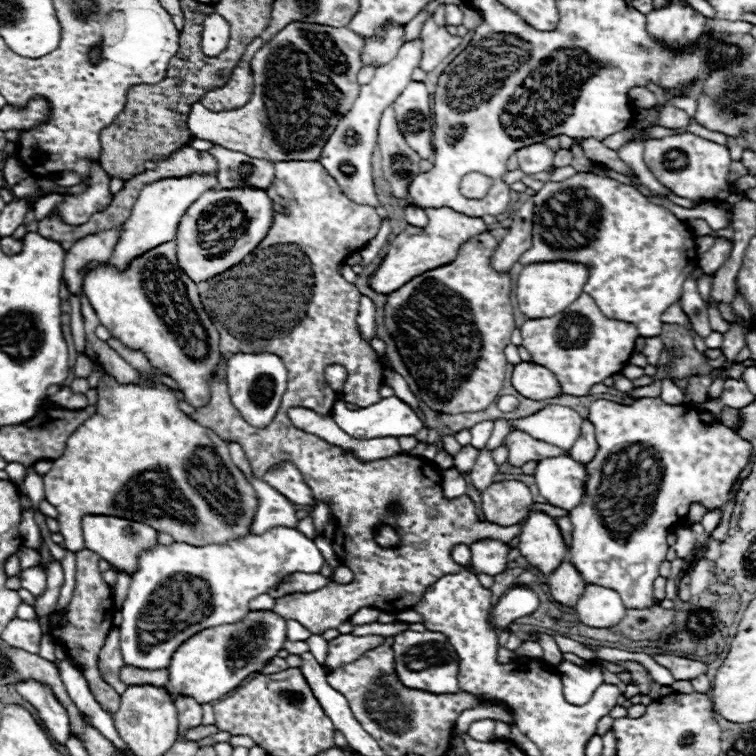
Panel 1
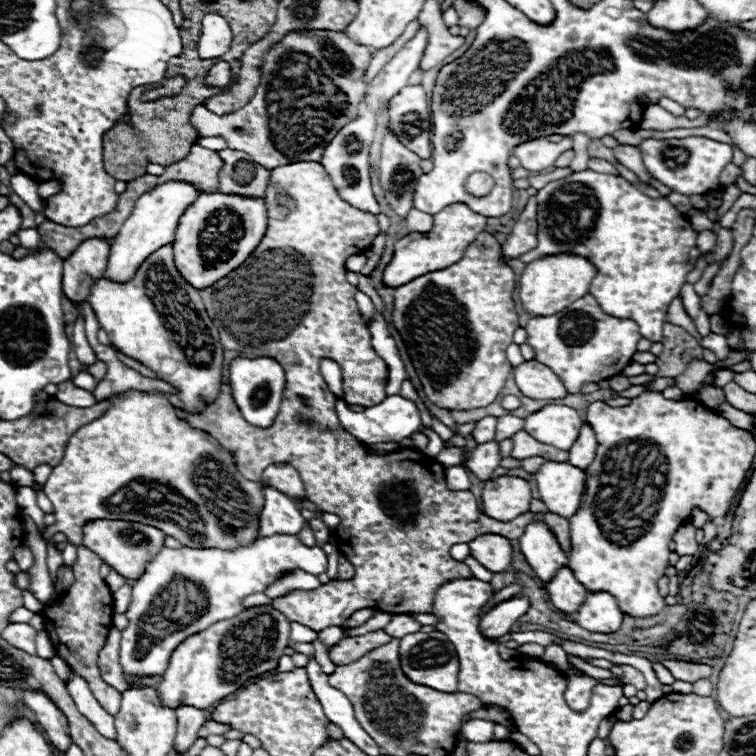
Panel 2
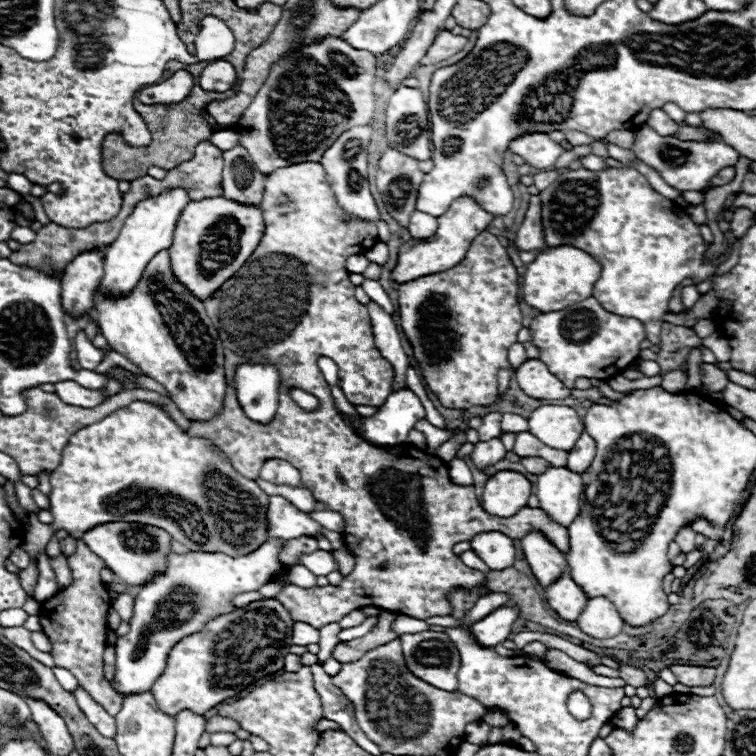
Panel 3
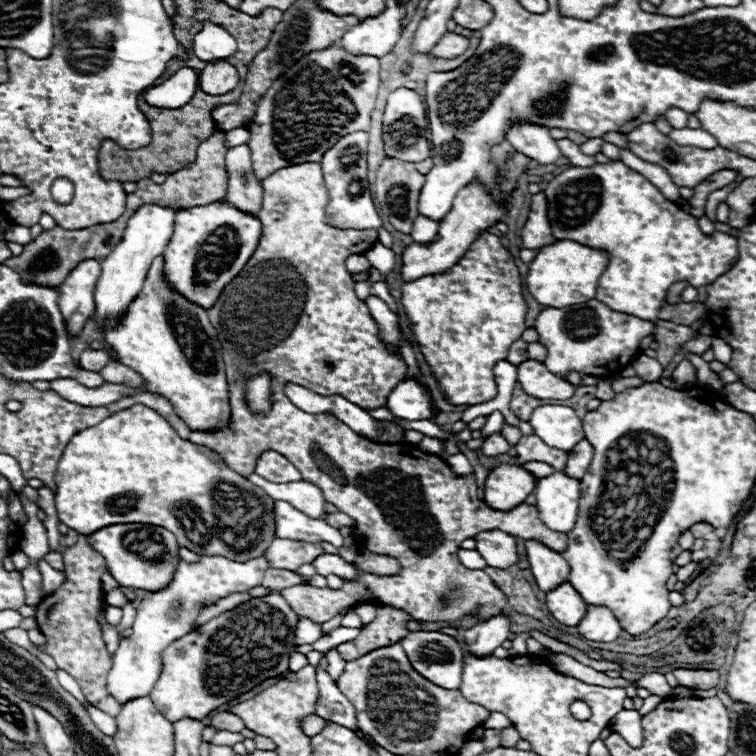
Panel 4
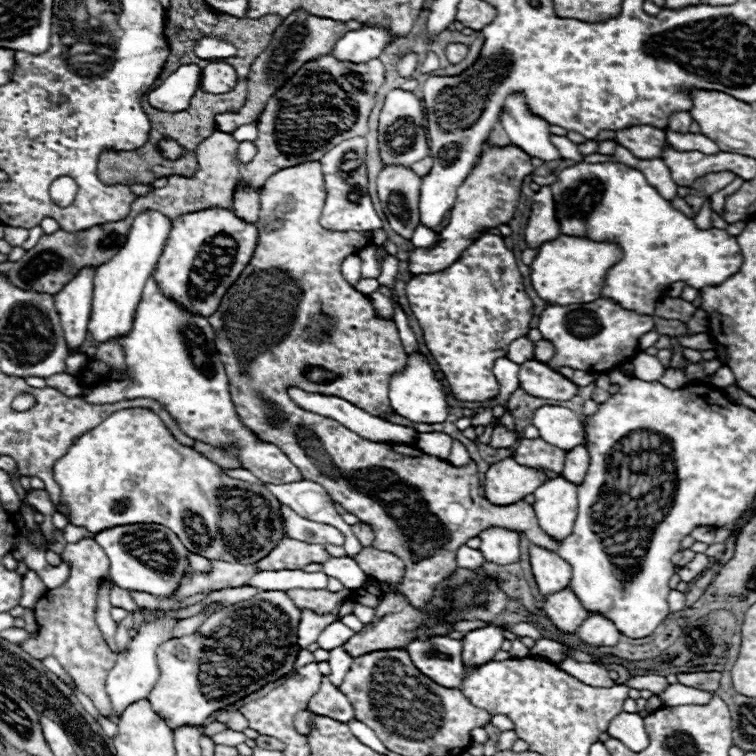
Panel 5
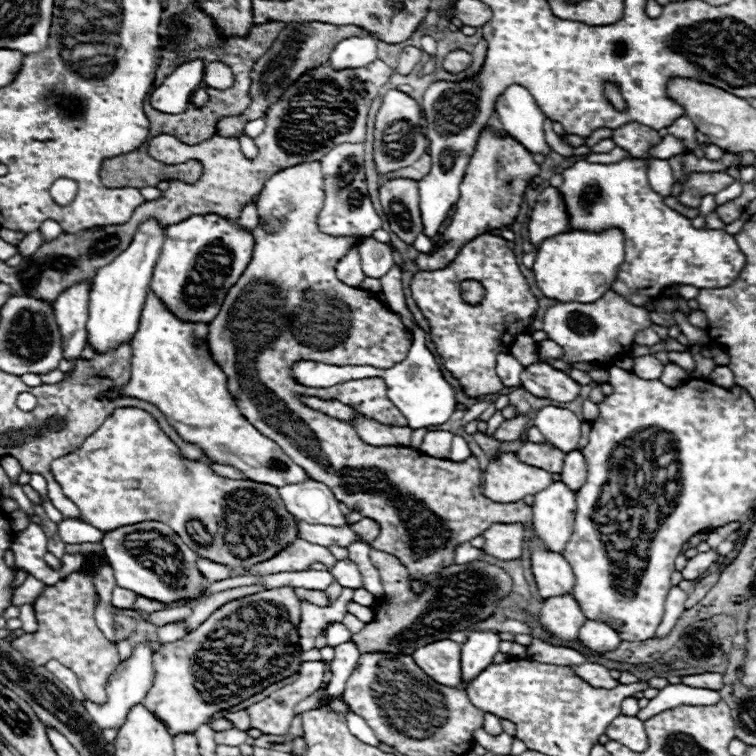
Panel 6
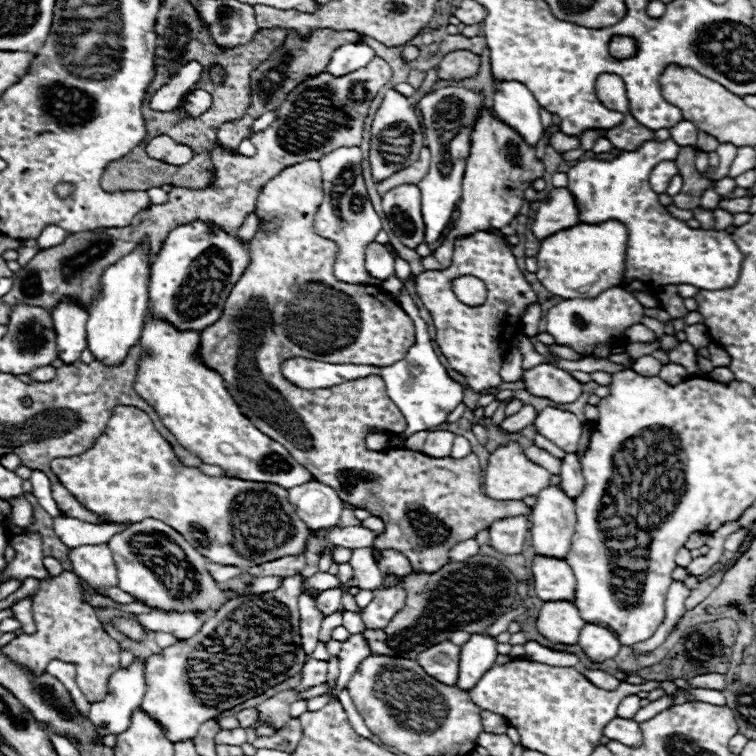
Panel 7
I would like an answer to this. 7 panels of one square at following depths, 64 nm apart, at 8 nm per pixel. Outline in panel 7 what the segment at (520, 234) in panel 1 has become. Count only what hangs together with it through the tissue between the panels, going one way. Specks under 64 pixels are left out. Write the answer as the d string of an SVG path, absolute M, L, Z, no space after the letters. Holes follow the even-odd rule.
M554 188L550 190L548 200L540 204L532 232L538 240L544 240L556 234L558 230L574 226L576 222L578 222L578 208L572 192L568 188Z

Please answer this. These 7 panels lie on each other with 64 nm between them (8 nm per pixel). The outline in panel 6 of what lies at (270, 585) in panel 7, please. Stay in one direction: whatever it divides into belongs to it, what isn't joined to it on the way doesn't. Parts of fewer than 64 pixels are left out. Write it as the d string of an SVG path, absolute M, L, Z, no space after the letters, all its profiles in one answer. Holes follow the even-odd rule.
M252 584L252 586L240 586L240 588L230 588L230 590L222 590L222 592L218 592L218 594L212 594L210 598L206 598L206 600L194 604L192 614L186 616L186 618L180 620L180 622L186 624L188 632L192 632L192 630L196 630L220 604L226 604L226 602L230 602L230 600L236 600L236 598L242 598L242 596L248 596L248 594L254 594L254 592L260 592L260 590L264 590L264 588L266 588L266 586L262 586L262 584Z

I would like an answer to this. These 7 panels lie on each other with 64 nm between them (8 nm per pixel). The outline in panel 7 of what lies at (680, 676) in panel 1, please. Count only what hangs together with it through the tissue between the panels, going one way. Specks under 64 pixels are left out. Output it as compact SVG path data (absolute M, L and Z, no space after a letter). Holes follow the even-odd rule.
M702 674L688 682L694 688L708 688L708 690L724 690L726 688L726 678L722 674Z

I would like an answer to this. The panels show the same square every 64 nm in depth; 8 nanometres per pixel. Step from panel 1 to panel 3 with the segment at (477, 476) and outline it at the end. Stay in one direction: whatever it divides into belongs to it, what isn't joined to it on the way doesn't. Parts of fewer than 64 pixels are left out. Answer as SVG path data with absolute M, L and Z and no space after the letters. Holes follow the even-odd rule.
M492 438L492 440L476 444L476 448L472 452L472 462L478 468L484 468L488 464L494 464L494 462L502 460L504 456L506 456L506 448L504 448L502 440L500 438Z

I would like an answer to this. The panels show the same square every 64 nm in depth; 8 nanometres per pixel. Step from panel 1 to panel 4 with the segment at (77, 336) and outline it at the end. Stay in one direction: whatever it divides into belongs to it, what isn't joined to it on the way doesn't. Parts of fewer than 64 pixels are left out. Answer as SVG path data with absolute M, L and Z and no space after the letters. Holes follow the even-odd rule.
M88 348L80 354L80 366L90 370L90 372L100 372L108 362L110 362L110 358L102 350L90 350Z

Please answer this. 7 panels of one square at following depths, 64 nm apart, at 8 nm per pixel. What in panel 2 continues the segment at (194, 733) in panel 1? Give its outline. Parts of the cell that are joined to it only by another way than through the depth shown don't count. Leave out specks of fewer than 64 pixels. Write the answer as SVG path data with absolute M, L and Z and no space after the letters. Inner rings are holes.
M206 720L206 722L204 722L204 726L200 728L198 738L206 738L206 736L210 736L210 734L224 734L224 732L228 732L228 730L230 730L230 726L222 724L222 722L216 722L216 720Z

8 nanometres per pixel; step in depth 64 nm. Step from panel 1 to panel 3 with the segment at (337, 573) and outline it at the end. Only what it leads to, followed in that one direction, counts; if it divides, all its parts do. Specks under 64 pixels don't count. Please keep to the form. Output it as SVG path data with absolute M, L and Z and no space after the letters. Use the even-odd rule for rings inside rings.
M342 546L342 548L334 550L334 554L336 554L336 560L340 562L340 566L344 566L344 576L348 576L354 570L354 564L356 564L352 552L346 546Z

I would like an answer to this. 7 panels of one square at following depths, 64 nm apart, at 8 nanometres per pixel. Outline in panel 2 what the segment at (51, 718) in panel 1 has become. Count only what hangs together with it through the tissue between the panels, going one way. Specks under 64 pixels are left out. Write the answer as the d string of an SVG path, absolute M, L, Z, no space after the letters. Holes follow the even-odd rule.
M32 690L22 692L22 700L30 706L30 710L36 716L36 722L44 728L46 740L60 752L66 752L72 744L72 738L68 734L68 720L64 714L48 700L44 694L36 694Z

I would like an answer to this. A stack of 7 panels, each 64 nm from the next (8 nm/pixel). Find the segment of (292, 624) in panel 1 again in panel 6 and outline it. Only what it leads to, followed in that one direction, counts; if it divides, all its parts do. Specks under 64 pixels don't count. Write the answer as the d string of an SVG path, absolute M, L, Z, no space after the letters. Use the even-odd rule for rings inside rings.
M344 588L340 598L336 600L336 604L328 606L328 608L320 608L320 606L310 604L306 600L300 602L300 608L302 608L302 620L300 620L300 626L298 626L300 648L312 650L314 642L316 642L316 636L320 634L322 626L326 622L332 622L332 620L340 622L344 618L344 614L346 614L346 602L352 598L352 594L354 594L354 590Z

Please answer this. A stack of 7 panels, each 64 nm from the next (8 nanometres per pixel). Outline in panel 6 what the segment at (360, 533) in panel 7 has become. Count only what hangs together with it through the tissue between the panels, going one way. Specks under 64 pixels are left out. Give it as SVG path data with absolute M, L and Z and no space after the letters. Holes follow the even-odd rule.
M300 522L300 538L308 540L312 544L320 546L350 546L352 542L360 542L360 536L350 526L312 526L306 522Z

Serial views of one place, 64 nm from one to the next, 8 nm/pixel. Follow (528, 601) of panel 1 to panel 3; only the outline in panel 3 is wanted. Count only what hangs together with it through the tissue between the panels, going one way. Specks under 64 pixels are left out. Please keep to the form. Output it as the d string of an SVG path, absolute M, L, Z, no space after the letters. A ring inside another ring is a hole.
M498 608L494 612L490 612L486 618L478 620L472 626L472 636L476 638L476 642L480 646L498 646L504 640L508 640L510 636L510 628L514 624L514 620L518 618L518 610L516 608Z

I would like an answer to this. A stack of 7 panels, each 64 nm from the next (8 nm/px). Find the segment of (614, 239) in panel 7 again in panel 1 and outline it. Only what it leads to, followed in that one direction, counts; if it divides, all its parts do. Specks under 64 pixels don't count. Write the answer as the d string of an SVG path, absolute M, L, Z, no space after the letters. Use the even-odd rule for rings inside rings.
M536 262L524 266L516 280L516 298L520 312L528 318L550 318L558 312L564 312L582 292L584 284L588 282L590 270L580 262Z

